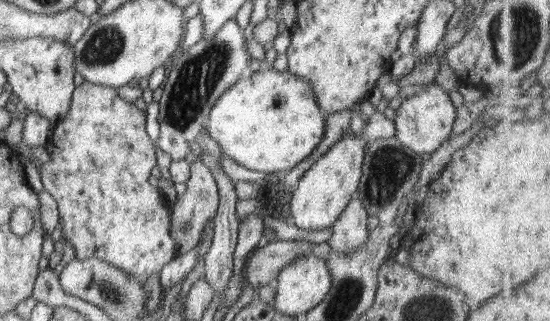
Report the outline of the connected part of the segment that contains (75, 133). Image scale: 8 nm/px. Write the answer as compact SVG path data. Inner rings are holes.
M79 80L71 98L70 110L66 113L66 117L53 127L53 133L52 136L50 136L47 147L50 154L50 162L42 164L42 168L40 168L39 171L40 180L42 181L44 191L48 192L56 201L59 223L62 224L61 240L63 243L69 242L72 244L72 248L74 248L74 252L76 252L77 260L84 261L90 258L100 259L100 261L110 263L110 265L122 269L124 273L128 273L130 277L144 284L152 274L160 275L164 266L177 258L178 250L176 241L171 235L171 212L166 208L166 204L164 204L163 199L160 197L158 188L149 184L148 177L157 164L157 156L154 144L146 132L146 112L139 110L134 102L126 100L125 95L118 92L115 88L92 84L86 80Z

